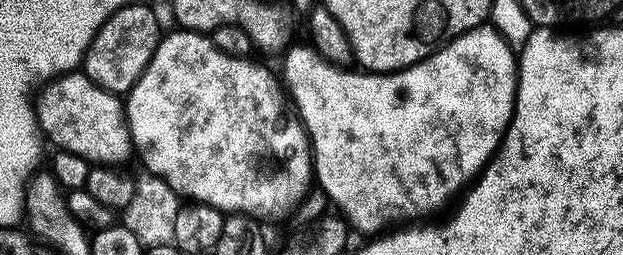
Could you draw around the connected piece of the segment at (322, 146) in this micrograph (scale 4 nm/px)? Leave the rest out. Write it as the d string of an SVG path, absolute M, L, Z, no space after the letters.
M487 23L480 25L477 29L470 29L469 32L463 33L459 37L450 38L446 44L447 46L444 49L436 48L434 52L424 57L417 64L390 73L377 73L374 71L347 73L351 71L337 65L331 65L321 54L315 52L314 48L308 47L306 44L304 44L305 46L297 46L298 44L296 44L286 50L285 56L287 58L283 61L281 77L289 90L289 97L293 105L293 100L295 100L296 107L294 105L294 108L297 110L297 116L303 122L304 129L307 130L313 154L313 173L317 178L317 185L319 181L320 187L327 192L328 199L340 209L336 210L342 214L352 230L360 229L363 233L371 233L367 235L379 235L392 227L399 227L404 223L418 222L415 221L418 217L427 217L430 213L437 212L459 188L462 190L464 187L470 186L479 174L486 169L488 161L494 158L503 140L503 135L507 132L507 124L511 121L511 115L515 112L516 54L508 45L506 39Z

